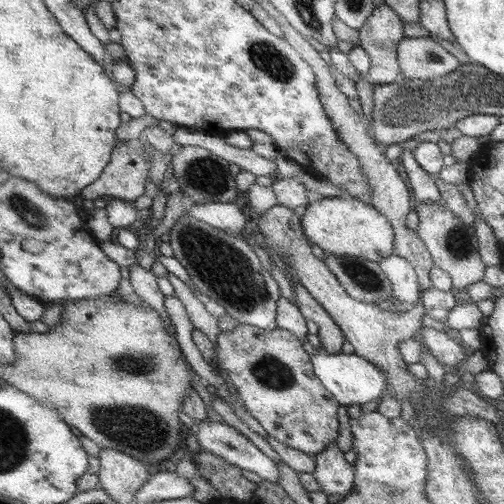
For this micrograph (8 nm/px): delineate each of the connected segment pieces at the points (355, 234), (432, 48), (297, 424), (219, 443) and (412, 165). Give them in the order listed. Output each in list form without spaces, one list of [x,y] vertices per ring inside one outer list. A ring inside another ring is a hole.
[[[350,196],[313,198],[300,211],[302,229],[310,244],[317,244],[325,253],[360,256],[380,262],[392,255],[394,232],[389,219],[372,205]]]
[[[404,37],[397,47],[401,78],[409,82],[424,80],[425,84],[442,78],[459,68],[459,61],[428,37]]]
[[[239,323],[233,330],[218,334],[216,354],[217,364],[228,374],[228,380],[244,402],[245,410],[262,425],[268,435],[290,446],[290,449],[300,450],[312,457],[337,442],[340,432],[338,400],[318,378],[309,351],[297,335],[281,328],[262,330],[254,325]]]
[[[208,419],[196,424],[194,432],[202,449],[234,464],[238,469],[248,470],[263,481],[276,483],[281,478],[277,464],[236,428]]]
[[[402,150],[400,154],[404,170],[408,174],[408,182],[414,190],[414,199],[418,204],[442,204],[443,199],[439,188],[436,186],[435,178],[427,173],[414,158],[413,151]]]

